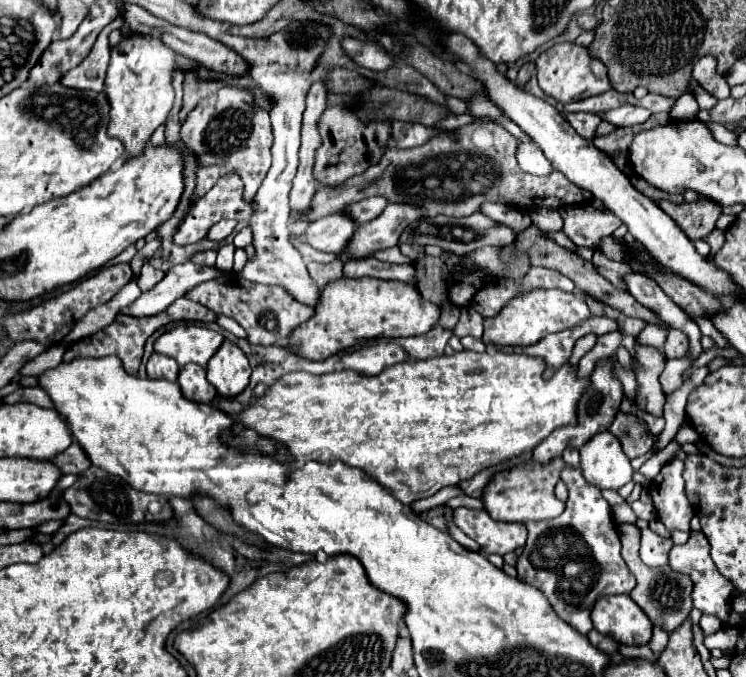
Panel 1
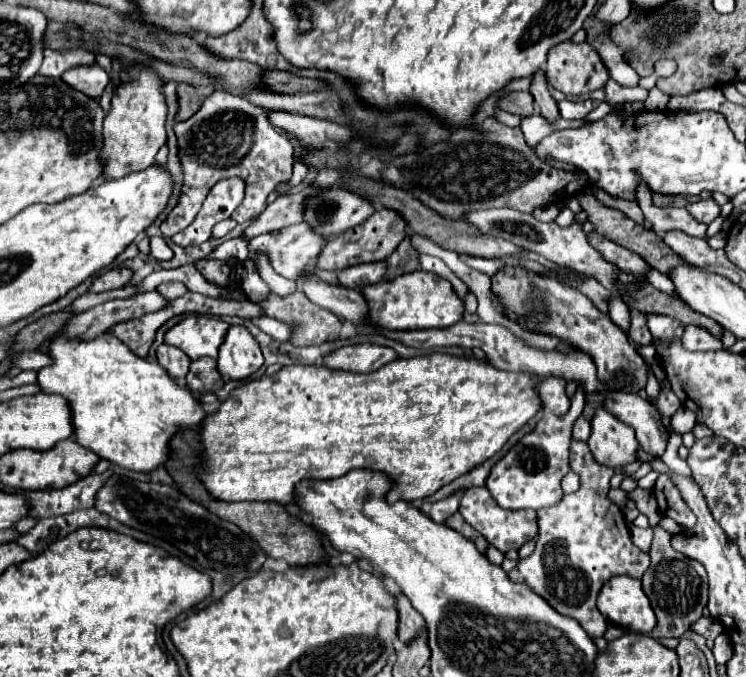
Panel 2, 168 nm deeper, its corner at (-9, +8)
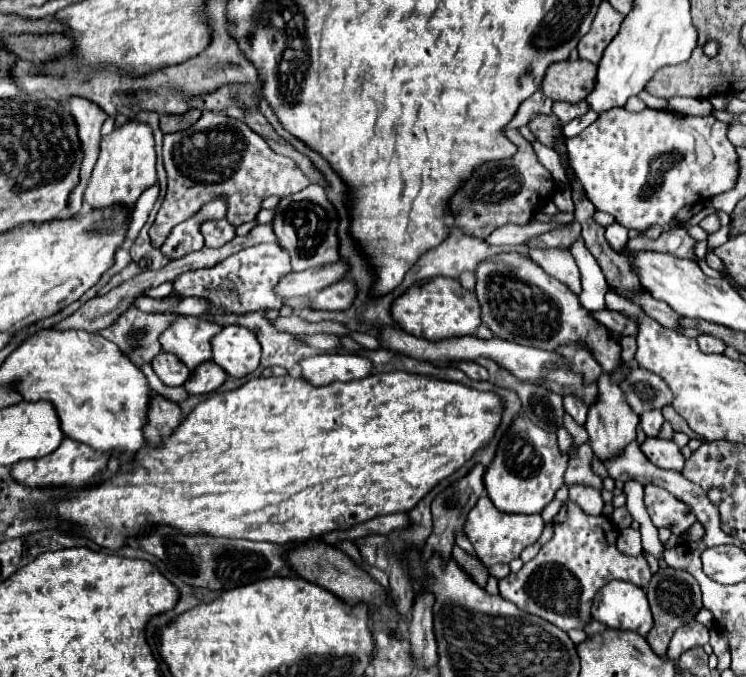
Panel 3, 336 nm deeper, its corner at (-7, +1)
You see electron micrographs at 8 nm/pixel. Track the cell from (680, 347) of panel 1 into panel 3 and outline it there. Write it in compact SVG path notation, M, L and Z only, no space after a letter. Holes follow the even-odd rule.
M699 335L697 345L703 353L723 353L725 351L725 343L721 343L721 339L711 337L711 335Z

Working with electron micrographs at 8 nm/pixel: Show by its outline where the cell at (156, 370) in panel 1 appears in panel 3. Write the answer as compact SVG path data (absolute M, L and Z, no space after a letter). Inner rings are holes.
M161 351L153 361L151 361L153 371L157 373L157 377L169 385L169 387L179 387L187 381L187 377L191 375L191 371L185 367L185 363L181 359L177 359L173 353Z

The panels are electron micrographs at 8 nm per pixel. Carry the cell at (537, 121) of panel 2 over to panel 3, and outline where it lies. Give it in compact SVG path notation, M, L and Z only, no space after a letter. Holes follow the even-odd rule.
M538 141L532 142L532 147L540 163L551 173L553 179L557 182L565 183L566 175L561 167L559 156L552 148L549 148Z

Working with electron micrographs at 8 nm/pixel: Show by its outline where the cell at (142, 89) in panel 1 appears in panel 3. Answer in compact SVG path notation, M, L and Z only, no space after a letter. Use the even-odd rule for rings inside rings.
M127 119L121 127L115 127L99 143L99 159L93 167L93 175L85 189L85 201L91 207L109 207L121 203L133 207L139 195L151 187L157 179L155 171L155 139L149 123Z

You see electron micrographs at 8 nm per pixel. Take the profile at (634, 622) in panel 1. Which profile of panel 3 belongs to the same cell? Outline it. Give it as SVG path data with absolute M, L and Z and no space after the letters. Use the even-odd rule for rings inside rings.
M611 581L601 587L593 599L591 615L611 629L637 631L643 637L653 627L645 591L627 581Z

